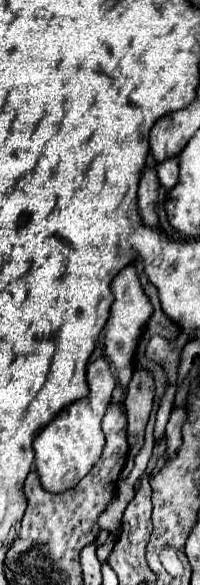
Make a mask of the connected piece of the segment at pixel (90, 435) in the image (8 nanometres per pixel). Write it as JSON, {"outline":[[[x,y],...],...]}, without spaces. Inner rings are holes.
{"outline":[[[99,357],[87,365],[87,383],[89,383],[89,395],[65,407],[35,437],[35,443],[33,443],[35,467],[37,467],[43,489],[49,493],[63,493],[75,487],[75,483],[79,483],[79,479],[83,479],[101,457],[101,449],[105,443],[105,437],[101,431],[101,419],[105,415],[105,409],[111,401],[111,393],[115,389],[115,379],[105,359]]]}

